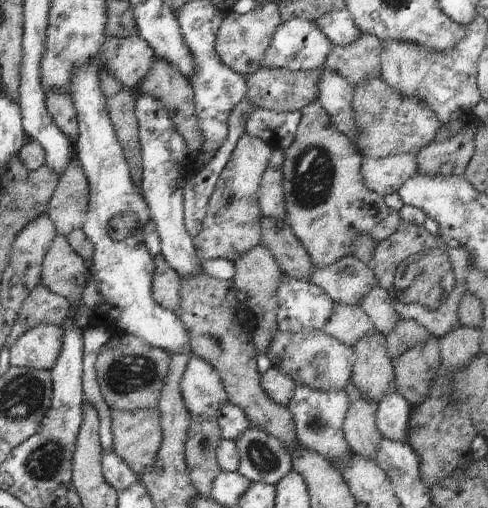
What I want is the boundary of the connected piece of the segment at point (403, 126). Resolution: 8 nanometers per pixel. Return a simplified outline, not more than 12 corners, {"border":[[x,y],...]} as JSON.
{"border":[[379,74],[353,86],[365,157],[416,154],[442,122]]}

